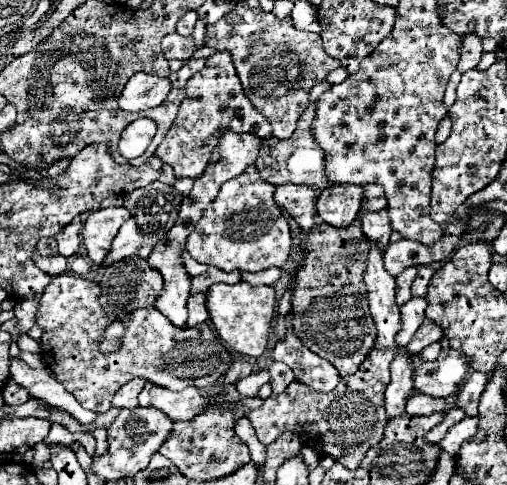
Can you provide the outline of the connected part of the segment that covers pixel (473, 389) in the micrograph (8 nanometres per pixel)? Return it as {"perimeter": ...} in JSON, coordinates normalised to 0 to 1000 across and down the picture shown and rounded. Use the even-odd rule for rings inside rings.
{"perimeter":[[[931,765],[927,777],[919,781],[919,790],[903,802],[895,835],[911,839],[911,847],[923,860],[939,860],[943,856],[943,819],[951,814],[951,802],[959,798],[959,786],[963,786],[963,777],[955,769]]]}

